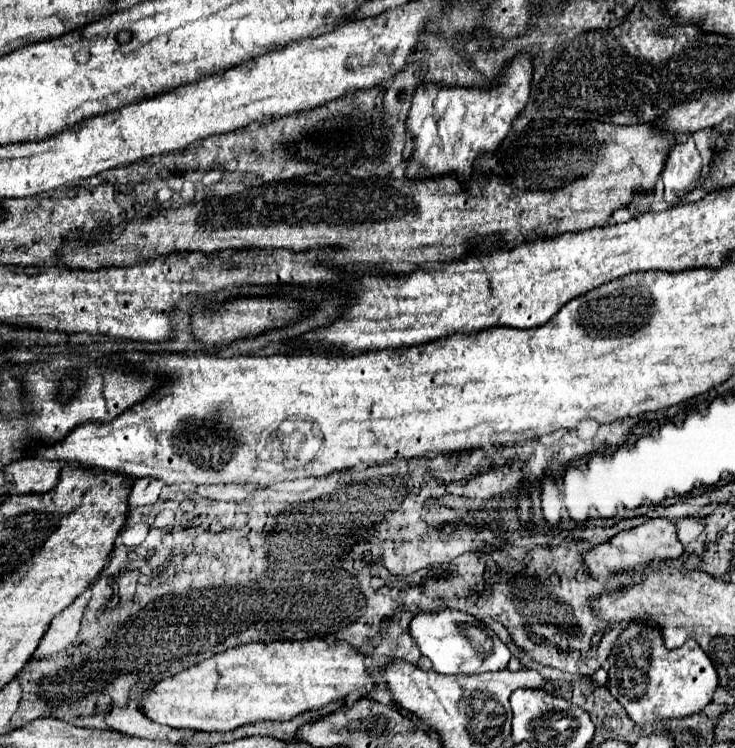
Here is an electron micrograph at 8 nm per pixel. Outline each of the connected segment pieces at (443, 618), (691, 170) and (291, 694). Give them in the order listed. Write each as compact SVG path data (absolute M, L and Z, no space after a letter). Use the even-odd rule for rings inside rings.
M441 610L439 614L419 612L411 620L411 636L415 638L417 646L421 648L421 654L431 660L433 670L437 670L439 674L481 674L481 672L505 670L507 662L511 658L511 652L499 640L499 636L489 632L483 644L475 644L469 638L469 634L465 632L467 626L475 626L481 630L485 628L485 624L481 620L477 620L471 614L459 612L459 610Z
M691 136L685 140L687 142L677 142L669 150L665 168L661 172L667 204L679 204L687 196L687 190L697 184L701 174L701 156L695 148L695 142Z
M323 638L307 640L277 640L277 642L251 642L227 648L187 670L167 676L139 698L139 710L153 722L171 728L191 728L203 732L227 732L253 722L287 722L303 712L317 710L331 702L353 702L353 698L369 698L375 690L375 680L365 670L365 654L349 642L325 642Z

